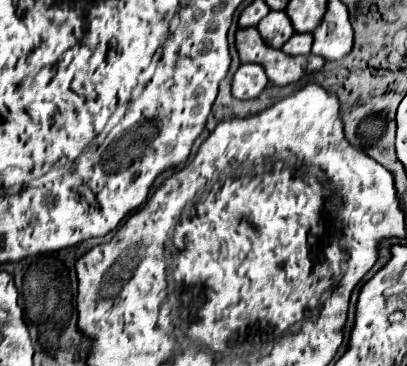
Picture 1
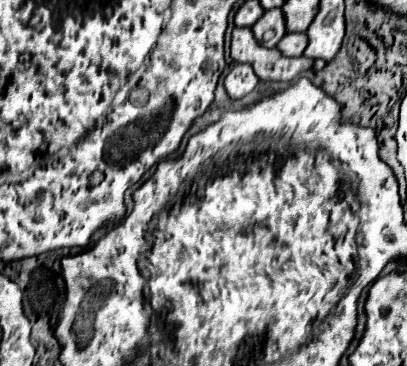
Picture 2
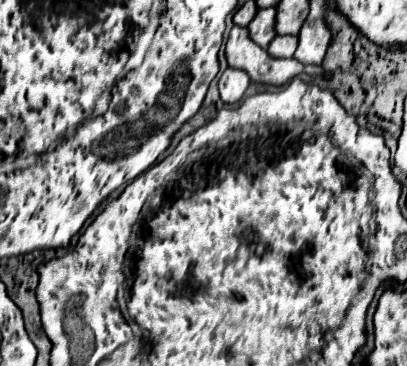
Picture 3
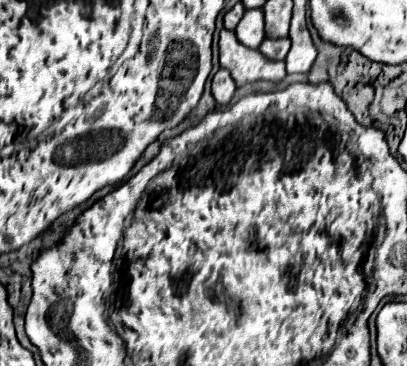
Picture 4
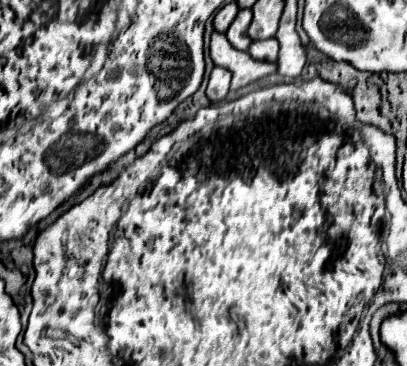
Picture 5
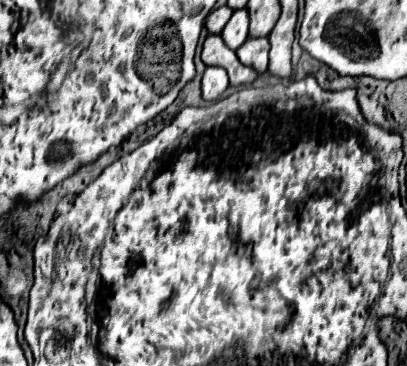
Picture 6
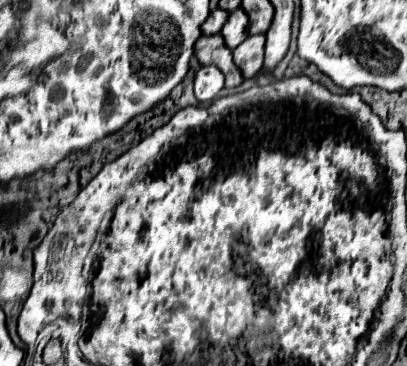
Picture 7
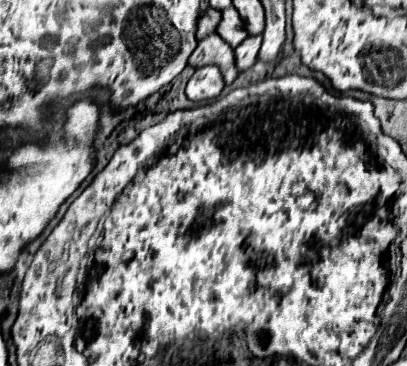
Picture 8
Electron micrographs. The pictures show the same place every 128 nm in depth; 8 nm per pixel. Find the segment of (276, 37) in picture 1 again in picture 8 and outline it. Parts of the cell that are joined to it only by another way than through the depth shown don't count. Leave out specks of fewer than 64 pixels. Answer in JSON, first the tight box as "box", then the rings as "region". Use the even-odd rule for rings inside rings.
{"box":[216,8,248,48],"region":[[[226,8],[226,10],[222,10],[222,20],[220,20],[216,32],[218,32],[232,48],[236,48],[236,46],[248,36],[248,32],[246,32],[246,28],[244,28],[244,22],[240,20],[240,14],[238,14],[236,8]]]}

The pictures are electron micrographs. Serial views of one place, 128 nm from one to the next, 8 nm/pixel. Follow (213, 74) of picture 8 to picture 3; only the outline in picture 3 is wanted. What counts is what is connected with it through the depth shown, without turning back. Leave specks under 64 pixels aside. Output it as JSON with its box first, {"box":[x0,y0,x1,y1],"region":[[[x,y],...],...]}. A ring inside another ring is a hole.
{"box":[218,68,250,104],"region":[[[228,68],[222,76],[220,76],[220,82],[218,82],[218,88],[220,88],[220,98],[226,102],[226,104],[234,104],[238,102],[244,92],[248,90],[250,86],[250,78],[244,70],[236,70],[236,68]]]}

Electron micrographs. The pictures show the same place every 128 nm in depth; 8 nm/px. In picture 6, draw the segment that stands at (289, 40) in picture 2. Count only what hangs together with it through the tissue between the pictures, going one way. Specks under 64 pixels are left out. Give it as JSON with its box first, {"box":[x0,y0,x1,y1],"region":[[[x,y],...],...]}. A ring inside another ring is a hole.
{"box":[238,38,270,72],"region":[[[248,38],[238,50],[238,58],[242,64],[252,66],[258,72],[268,70],[268,52],[270,52],[270,42],[268,38]]]}

